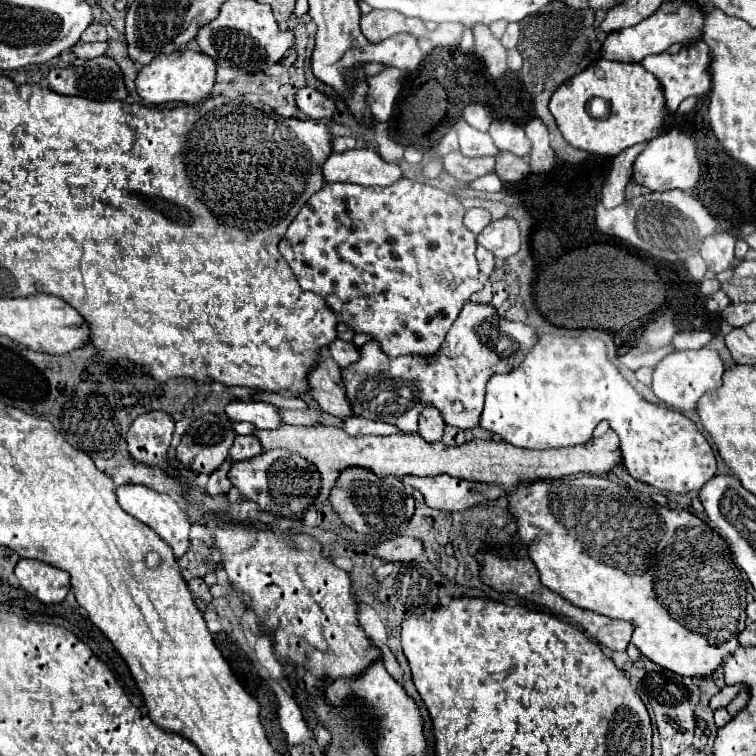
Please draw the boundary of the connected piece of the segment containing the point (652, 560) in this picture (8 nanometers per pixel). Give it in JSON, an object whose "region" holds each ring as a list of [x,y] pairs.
{"region":[[[562,478],[560,480],[538,480],[532,484],[520,484],[508,496],[508,510],[518,520],[516,534],[524,544],[528,544],[530,558],[534,560],[534,564],[540,572],[542,584],[546,588],[550,588],[552,592],[558,592],[562,598],[566,598],[574,606],[594,610],[594,612],[604,614],[608,618],[630,622],[634,626],[634,634],[632,634],[634,646],[648,660],[656,662],[658,666],[662,666],[670,672],[676,672],[680,676],[690,676],[690,678],[710,676],[724,662],[724,658],[738,648],[738,634],[746,626],[746,580],[744,580],[742,572],[736,568],[726,540],[718,532],[714,532],[706,522],[702,522],[698,516],[690,514],[688,510],[670,510],[666,506],[660,506],[646,492],[638,492],[638,490],[628,488],[628,486],[618,486],[616,482],[610,482],[610,488],[598,488],[598,486],[580,488],[580,486],[574,486],[572,480],[562,480]]]}

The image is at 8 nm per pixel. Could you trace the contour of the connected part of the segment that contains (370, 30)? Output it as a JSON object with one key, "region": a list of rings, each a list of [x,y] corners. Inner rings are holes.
{"region":[[[372,10],[360,18],[360,30],[370,44],[378,44],[384,38],[390,38],[398,32],[416,32],[416,36],[426,36],[431,41],[430,35],[439,24],[406,18],[396,10]]]}

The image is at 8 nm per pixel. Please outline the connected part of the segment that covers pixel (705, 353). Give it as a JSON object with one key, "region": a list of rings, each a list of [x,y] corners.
{"region":[[[710,348],[672,352],[656,364],[654,378],[652,378],[652,390],[668,406],[674,406],[678,410],[694,410],[698,400],[704,394],[714,392],[722,386],[722,374],[724,374],[724,364],[718,352]]]}

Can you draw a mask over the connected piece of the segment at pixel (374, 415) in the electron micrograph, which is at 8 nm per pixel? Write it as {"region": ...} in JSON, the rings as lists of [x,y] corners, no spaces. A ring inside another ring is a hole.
{"region":[[[466,302],[466,306],[460,310],[456,322],[452,324],[450,332],[446,334],[446,340],[442,342],[438,354],[434,358],[386,358],[382,354],[382,348],[378,342],[368,342],[360,348],[360,360],[348,368],[342,370],[342,378],[346,384],[346,394],[352,404],[352,410],[356,416],[368,418],[368,420],[382,420],[396,424],[402,432],[416,432],[418,430],[418,418],[422,412],[422,406],[432,404],[440,410],[444,422],[448,426],[460,428],[460,430],[470,430],[478,428],[478,418],[482,414],[482,402],[484,402],[484,392],[486,392],[486,382],[492,374],[506,374],[514,366],[518,366],[530,348],[536,344],[538,336],[536,330],[530,328],[528,324],[522,322],[510,322],[498,316],[496,308],[492,304],[474,304]]]}

